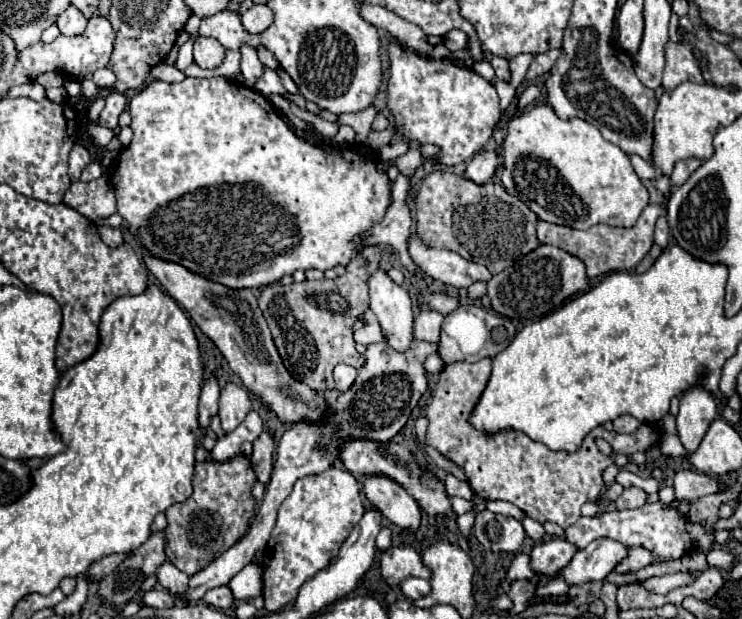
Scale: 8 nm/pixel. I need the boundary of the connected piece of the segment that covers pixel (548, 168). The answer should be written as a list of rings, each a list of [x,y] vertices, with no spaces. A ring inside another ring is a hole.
[[[535,105],[531,111],[513,117],[507,123],[507,137],[501,145],[501,181],[507,193],[519,197],[539,219],[573,229],[589,229],[597,223],[615,227],[633,227],[649,203],[649,193],[635,175],[629,155],[617,145],[605,141],[597,127],[583,119],[563,121],[549,105]]]

